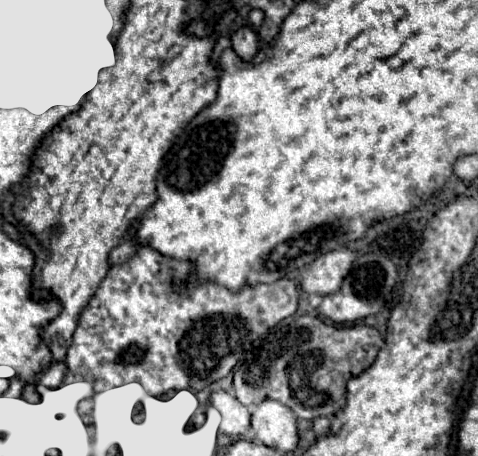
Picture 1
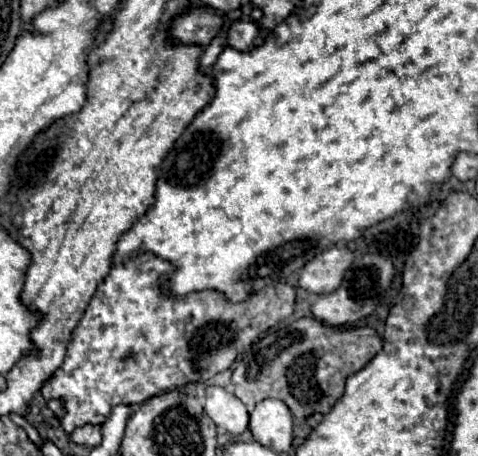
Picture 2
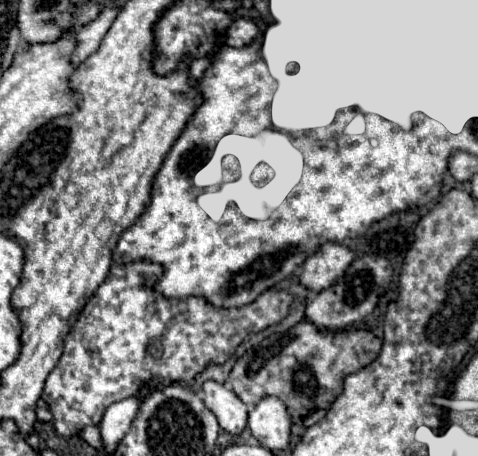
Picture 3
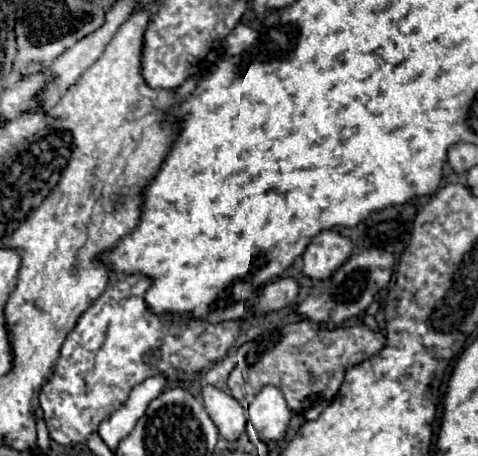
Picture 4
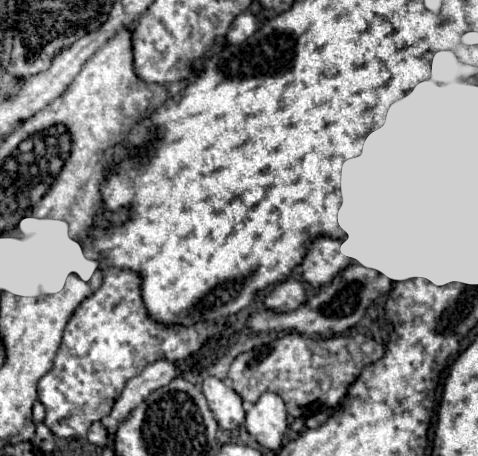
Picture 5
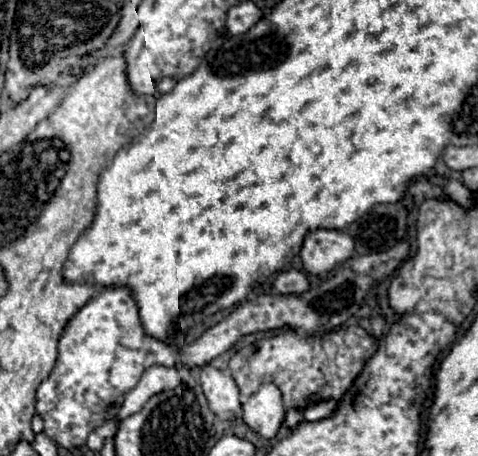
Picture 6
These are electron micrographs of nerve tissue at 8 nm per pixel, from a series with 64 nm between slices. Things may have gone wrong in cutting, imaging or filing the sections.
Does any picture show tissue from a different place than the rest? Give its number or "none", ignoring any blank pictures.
none

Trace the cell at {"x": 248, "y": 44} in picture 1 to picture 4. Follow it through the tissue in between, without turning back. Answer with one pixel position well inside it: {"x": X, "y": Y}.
{"x": 243, "y": 37}

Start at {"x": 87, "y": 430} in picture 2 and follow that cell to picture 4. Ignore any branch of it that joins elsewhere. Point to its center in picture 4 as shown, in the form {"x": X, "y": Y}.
{"x": 97, "y": 445}

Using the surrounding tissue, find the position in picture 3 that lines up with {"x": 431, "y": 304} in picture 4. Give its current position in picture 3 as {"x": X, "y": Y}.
{"x": 431, "y": 312}

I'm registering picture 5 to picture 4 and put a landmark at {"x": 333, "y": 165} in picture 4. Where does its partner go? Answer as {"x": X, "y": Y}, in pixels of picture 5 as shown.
{"x": 333, "y": 173}

